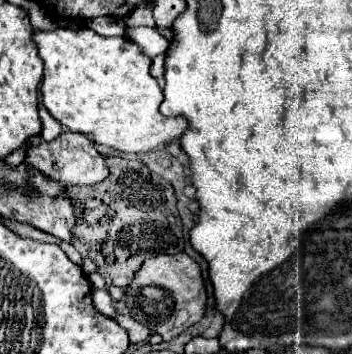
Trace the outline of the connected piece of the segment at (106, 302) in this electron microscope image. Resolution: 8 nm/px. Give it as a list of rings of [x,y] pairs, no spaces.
[[[105,288],[96,289],[92,292],[93,305],[97,311],[104,313],[106,317],[114,317],[118,311],[112,307],[112,299]]]

